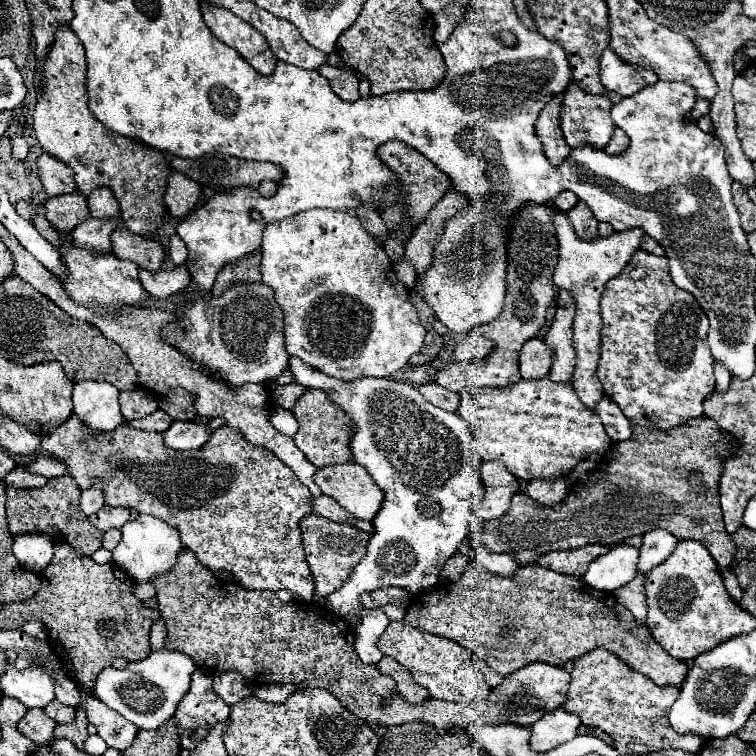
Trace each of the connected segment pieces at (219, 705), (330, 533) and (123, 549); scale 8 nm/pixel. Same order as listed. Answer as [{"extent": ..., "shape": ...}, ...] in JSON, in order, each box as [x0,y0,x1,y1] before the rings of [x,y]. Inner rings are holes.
[{"extent":[174,669,230,751],"shape":[[[196,669],[192,673],[190,691],[178,703],[174,715],[180,735],[180,747],[192,751],[216,723],[228,719],[228,713],[230,707],[212,689],[212,675]]]},{"extent":[300,515,370,601],"shape":[[[308,515],[300,521],[302,529],[302,543],[306,551],[306,561],[314,577],[314,601],[326,599],[330,593],[342,587],[344,581],[348,581],[348,575],[354,571],[354,567],[362,561],[366,555],[366,545],[370,539],[370,533],[360,531],[358,527],[350,523],[334,523],[318,515]]]},{"extent":[112,515,182,583],"shape":[[[138,515],[136,521],[126,523],[122,527],[122,541],[112,551],[112,559],[116,565],[120,565],[134,581],[146,583],[162,573],[170,573],[170,569],[176,565],[176,557],[182,549],[180,535],[174,527],[168,523],[152,517],[152,515]]]}]

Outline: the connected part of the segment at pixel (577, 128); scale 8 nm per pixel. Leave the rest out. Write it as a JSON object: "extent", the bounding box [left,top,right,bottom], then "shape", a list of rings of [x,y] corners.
{"extent":[560,81,616,149],"shape":[[[570,81],[564,91],[562,105],[560,105],[560,129],[562,129],[562,135],[568,143],[568,147],[576,149],[576,147],[590,145],[596,149],[604,149],[608,139],[612,137],[612,131],[616,129],[616,125],[610,117],[610,109],[612,109],[612,101],[606,95],[586,93],[574,81]]]}

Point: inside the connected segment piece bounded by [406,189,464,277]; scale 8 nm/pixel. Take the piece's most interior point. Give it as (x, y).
(419, 249)

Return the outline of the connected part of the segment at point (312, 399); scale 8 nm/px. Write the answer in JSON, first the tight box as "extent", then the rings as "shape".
{"extent":[292,389,354,465],"shape":[[[306,389],[294,403],[292,407],[294,417],[298,419],[298,433],[294,435],[296,447],[316,465],[338,465],[338,463],[348,463],[352,461],[352,451],[350,451],[350,439],[354,431],[354,423],[344,415],[340,407],[336,407],[328,393],[322,393],[320,389]]]}

